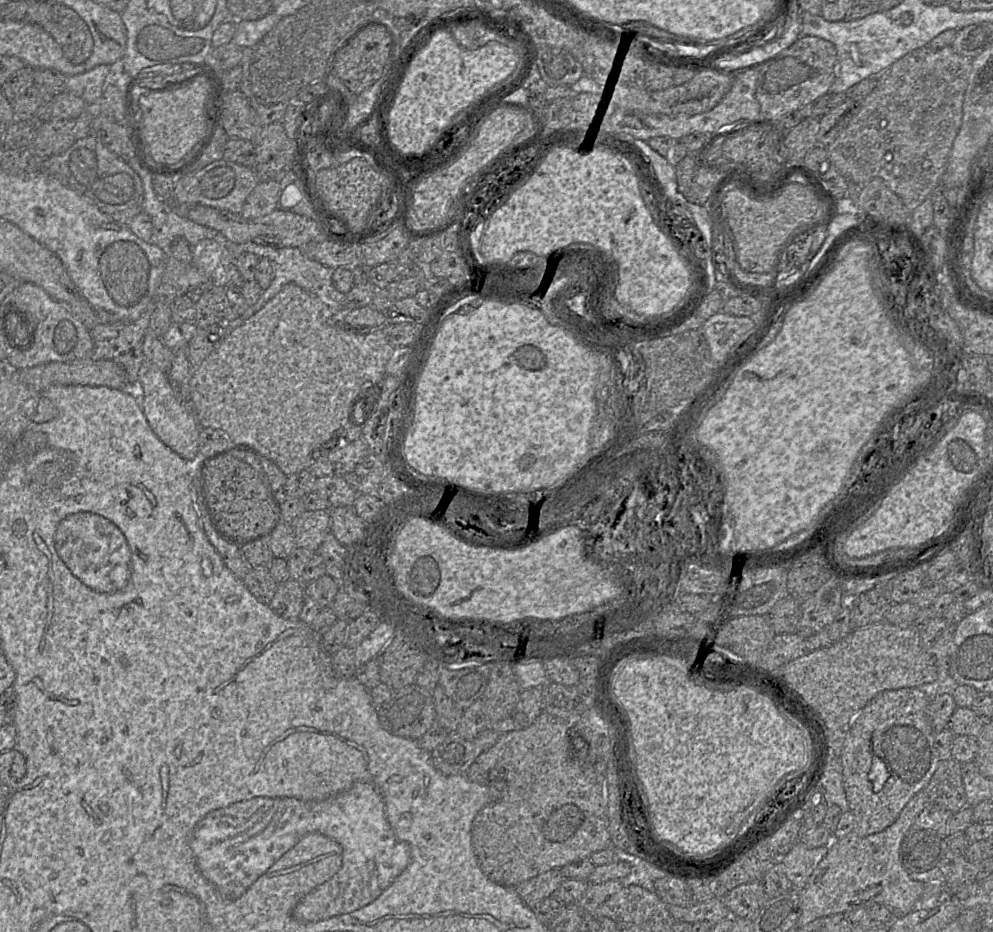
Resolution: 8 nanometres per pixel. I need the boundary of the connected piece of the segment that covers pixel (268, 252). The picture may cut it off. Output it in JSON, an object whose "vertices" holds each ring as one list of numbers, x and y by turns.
{"vertices":[[261,242,226,244,226,260,234,260,235,262,235,259,244,253,255,254,258,258,268,258,274,265,274,278,270,286,263,290,257,302,254,305,248,306,246,311,241,316,237,317,240,319,240,325,254,313,259,311,282,289,284,285,288,283,297,284,309,293,319,297,324,303,332,308,343,308,345,306,346,293,338,291,332,280,334,269,310,259,302,252,301,248,276,247,269,244,262,244]]}

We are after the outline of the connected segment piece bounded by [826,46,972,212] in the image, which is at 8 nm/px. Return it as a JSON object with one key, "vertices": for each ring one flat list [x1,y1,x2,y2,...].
{"vertices":[[924,46,908,53,883,71,876,79,876,87,859,102,857,112,826,147,839,173,858,187,874,178,881,178,909,212,939,190,952,143,961,125,971,64,972,58,956,53,951,46,940,49]]}

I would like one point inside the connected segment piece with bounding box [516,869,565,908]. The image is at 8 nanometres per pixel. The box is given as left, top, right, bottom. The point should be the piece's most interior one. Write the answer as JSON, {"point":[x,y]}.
{"point":[534,890]}

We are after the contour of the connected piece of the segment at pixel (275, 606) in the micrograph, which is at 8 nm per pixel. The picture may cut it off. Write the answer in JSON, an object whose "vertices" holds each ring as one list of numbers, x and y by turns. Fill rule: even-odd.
{"vertices":[[289,579,278,583,269,606,275,613,285,619,298,619,304,603,304,584,300,580]]}

